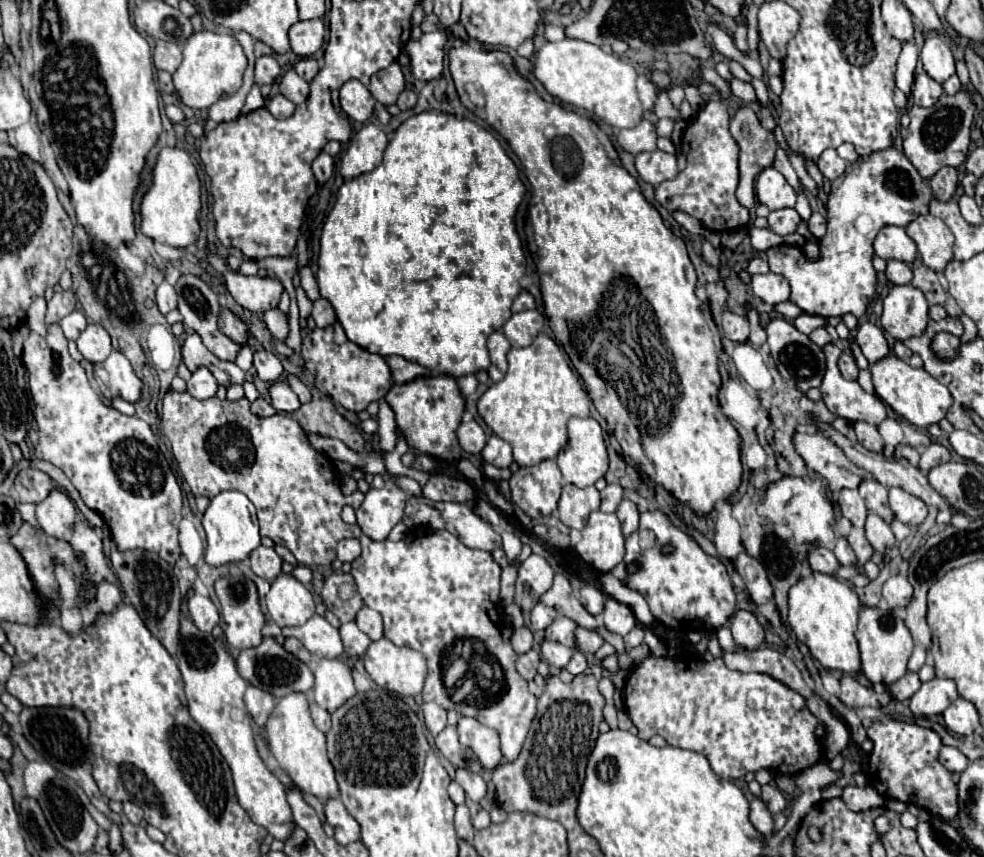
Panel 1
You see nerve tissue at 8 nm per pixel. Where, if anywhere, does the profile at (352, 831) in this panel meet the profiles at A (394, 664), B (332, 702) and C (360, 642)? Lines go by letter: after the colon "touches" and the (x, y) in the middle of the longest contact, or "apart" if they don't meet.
A: apart
B: apart
C: apart

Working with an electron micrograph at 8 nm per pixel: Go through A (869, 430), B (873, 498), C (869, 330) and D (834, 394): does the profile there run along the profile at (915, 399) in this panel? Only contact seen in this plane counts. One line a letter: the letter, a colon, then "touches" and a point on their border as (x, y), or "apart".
A: apart
B: apart
C: touches (880, 358)
D: touches (880, 398)

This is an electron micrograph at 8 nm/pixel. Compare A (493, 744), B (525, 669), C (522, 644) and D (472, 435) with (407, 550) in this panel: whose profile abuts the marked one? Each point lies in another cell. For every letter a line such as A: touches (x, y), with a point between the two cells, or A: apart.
A: touches (489, 728)
B: touches (517, 670)
C: touches (510, 642)
D: apart

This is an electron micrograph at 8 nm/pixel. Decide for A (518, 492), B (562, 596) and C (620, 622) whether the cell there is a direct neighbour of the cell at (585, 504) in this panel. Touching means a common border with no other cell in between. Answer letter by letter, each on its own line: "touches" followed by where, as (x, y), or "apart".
A: touches (560, 494)
B: apart
C: apart

